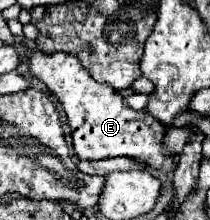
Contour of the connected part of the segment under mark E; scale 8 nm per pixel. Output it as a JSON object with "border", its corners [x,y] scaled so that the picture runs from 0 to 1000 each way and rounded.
{"border":[[[171,227],[143,236],[143,318],[238,400],[238,418],[276,436],[286,473],[305,482],[305,509],[343,582],[352,700],[371,709],[371,727],[486,727],[600,709],[724,773],[781,773],[781,791],[838,773],[829,700],[771,673],[790,573],[762,564],[695,500],[648,509],[610,491],[581,436],[524,382],[457,373],[429,345],[429,327],[381,291],[371,264],[305,236],[229,255]]]}

